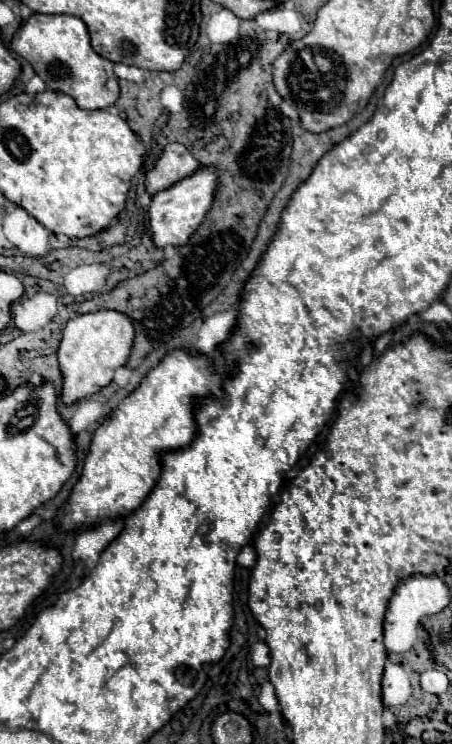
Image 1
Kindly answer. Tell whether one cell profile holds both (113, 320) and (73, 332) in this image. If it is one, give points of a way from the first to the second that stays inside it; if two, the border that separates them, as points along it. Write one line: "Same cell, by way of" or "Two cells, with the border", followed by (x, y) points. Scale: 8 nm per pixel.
Same cell, by way of (94, 336), (76, 330)

